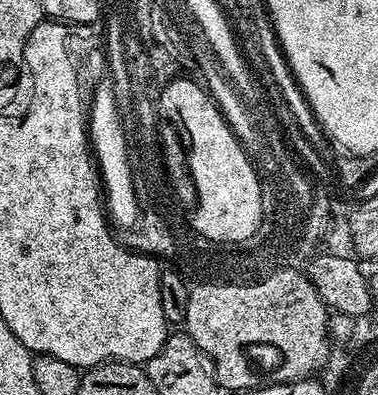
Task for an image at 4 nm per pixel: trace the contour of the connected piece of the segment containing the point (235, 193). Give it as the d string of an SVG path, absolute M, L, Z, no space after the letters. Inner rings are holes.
M174 77L163 89L160 111L165 122L173 124L175 130L184 136L186 162L197 191L197 206L192 212L192 218L198 223L198 230L205 232L205 240L211 244L218 245L221 239L239 239L255 230L254 225L262 219L261 191L257 173L239 139L212 98L211 92L193 78L180 78Z

